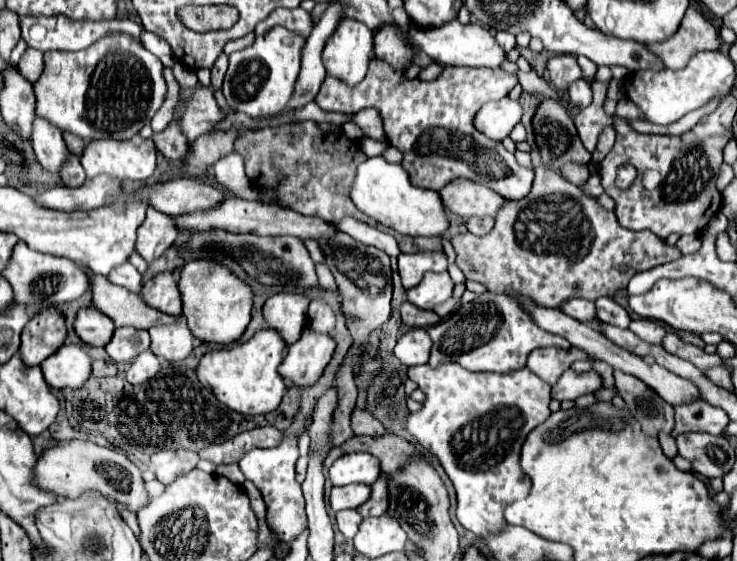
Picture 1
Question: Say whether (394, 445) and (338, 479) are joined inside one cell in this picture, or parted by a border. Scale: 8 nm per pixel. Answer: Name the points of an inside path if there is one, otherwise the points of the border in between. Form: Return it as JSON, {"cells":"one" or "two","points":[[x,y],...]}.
{"cells":"two","points":[[334,462],[340,456],[352,450],[356,452],[368,451],[380,461],[381,473]]}

